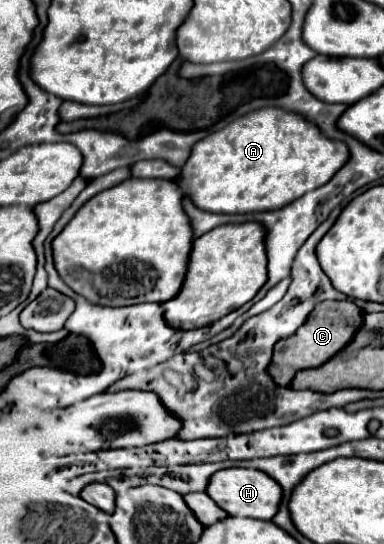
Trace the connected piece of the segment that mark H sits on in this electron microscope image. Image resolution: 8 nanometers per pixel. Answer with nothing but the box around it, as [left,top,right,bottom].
[207,468,281,520]

